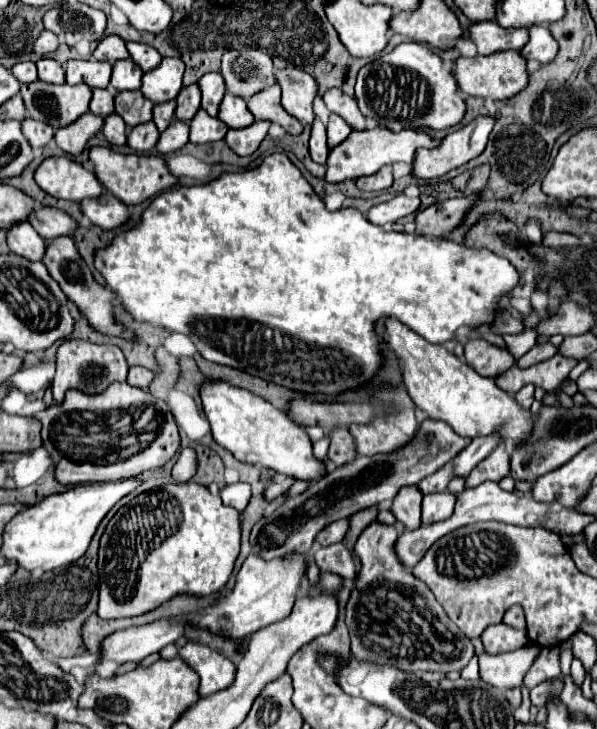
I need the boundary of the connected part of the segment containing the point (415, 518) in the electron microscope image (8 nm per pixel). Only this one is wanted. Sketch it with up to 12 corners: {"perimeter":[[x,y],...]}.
{"perimeter":[[400,488],[390,510],[408,530],[420,526],[422,492]]}

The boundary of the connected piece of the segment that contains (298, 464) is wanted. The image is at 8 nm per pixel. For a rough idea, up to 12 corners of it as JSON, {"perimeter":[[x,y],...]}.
{"perimeter":[[200,384],[214,440],[236,460],[298,480],[324,464],[268,400]]}

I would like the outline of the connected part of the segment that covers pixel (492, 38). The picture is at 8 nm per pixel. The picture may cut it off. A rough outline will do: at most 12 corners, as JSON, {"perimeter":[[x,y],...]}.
{"perimeter":[[496,20],[472,22],[478,54],[520,50],[526,28],[502,28]]}

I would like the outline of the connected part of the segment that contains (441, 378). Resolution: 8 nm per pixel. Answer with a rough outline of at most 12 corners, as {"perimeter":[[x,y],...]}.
{"perimeter":[[396,318],[386,344],[412,402],[460,436],[520,444],[532,414]]}

